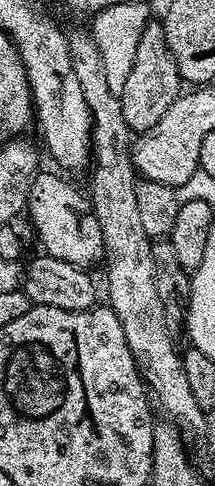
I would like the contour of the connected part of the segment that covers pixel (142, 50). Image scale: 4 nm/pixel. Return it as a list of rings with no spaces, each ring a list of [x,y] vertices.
[[[151,19],[144,26],[144,34],[140,34],[140,42],[136,45],[136,59],[132,61],[132,71],[124,82],[121,94],[124,122],[128,122],[131,133],[141,134],[152,130],[160,118],[168,111],[168,106],[176,102],[176,98],[184,91],[184,81],[178,73],[172,50],[168,50],[168,42],[164,38],[164,26],[161,19]]]

